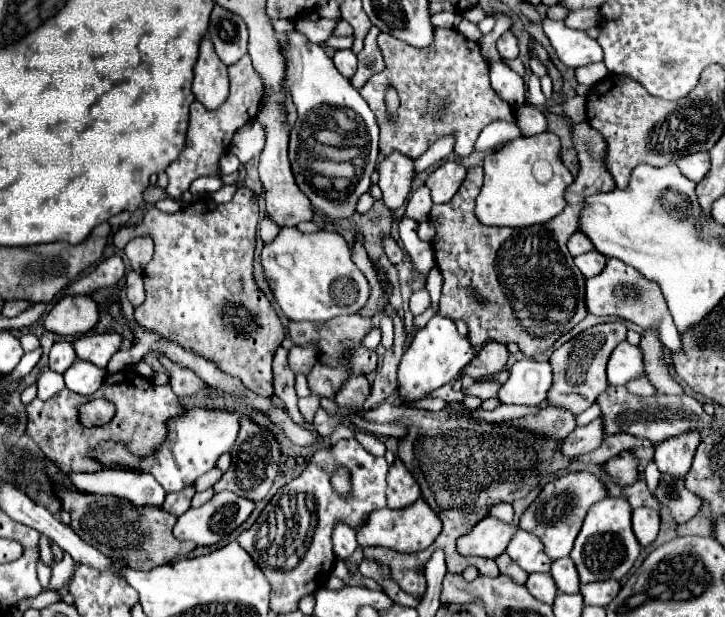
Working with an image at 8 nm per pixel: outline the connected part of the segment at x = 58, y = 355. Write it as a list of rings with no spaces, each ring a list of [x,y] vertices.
[[[55,342],[49,352],[49,368],[53,372],[63,374],[75,362],[75,350],[69,342]]]

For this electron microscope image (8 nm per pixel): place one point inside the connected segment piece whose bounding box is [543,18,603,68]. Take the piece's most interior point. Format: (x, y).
(574, 48)

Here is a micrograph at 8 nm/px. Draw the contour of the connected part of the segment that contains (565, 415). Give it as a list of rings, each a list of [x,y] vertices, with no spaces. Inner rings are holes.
[[[543,406],[537,416],[525,416],[509,424],[523,430],[533,430],[537,434],[545,434],[551,438],[565,438],[569,436],[569,432],[577,428],[575,416],[571,412],[565,412],[563,408],[553,408],[553,406]]]

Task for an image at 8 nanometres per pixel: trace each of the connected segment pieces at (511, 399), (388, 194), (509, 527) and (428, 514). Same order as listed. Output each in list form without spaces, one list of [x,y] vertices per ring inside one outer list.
[[[531,358],[519,360],[511,368],[509,380],[499,390],[503,404],[539,406],[547,400],[547,392],[553,384],[553,372],[549,362],[537,362]]]
[[[391,152],[379,164],[379,188],[383,192],[383,202],[389,210],[403,206],[407,194],[411,192],[411,182],[415,176],[413,160],[401,156],[401,152]]]
[[[487,516],[467,536],[461,536],[461,540],[457,540],[457,552],[463,556],[497,558],[505,552],[509,540],[513,538],[513,532],[517,532],[517,526]]]
[[[419,498],[415,504],[411,504],[409,508],[403,508],[403,510],[383,508],[383,510],[371,512],[367,522],[361,526],[357,540],[363,548],[365,546],[385,546],[385,548],[393,548],[397,552],[409,554],[409,552],[429,548],[435,542],[435,538],[439,536],[439,532],[441,532],[441,520],[427,506],[427,502],[423,498]]]

